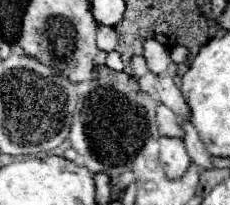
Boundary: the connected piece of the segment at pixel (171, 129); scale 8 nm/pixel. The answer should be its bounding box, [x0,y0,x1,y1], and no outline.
[157,104,183,138]

